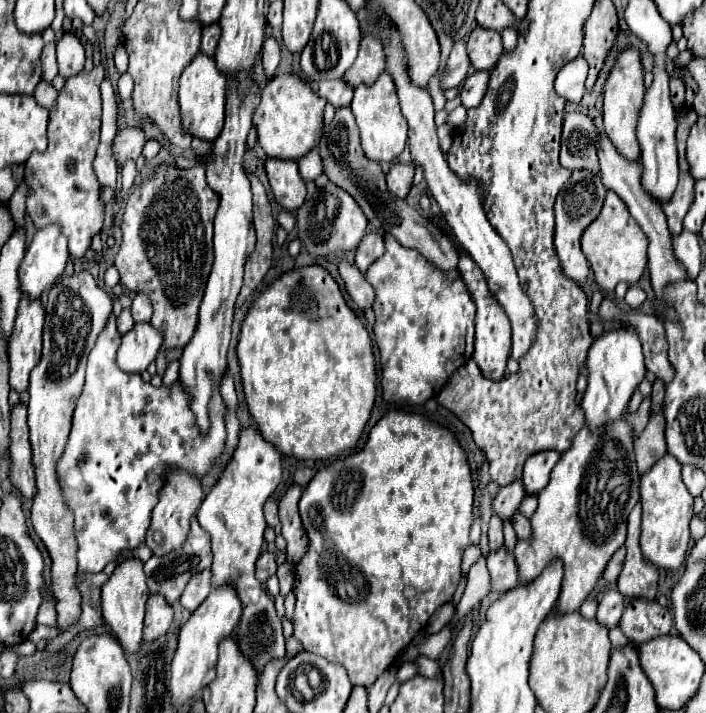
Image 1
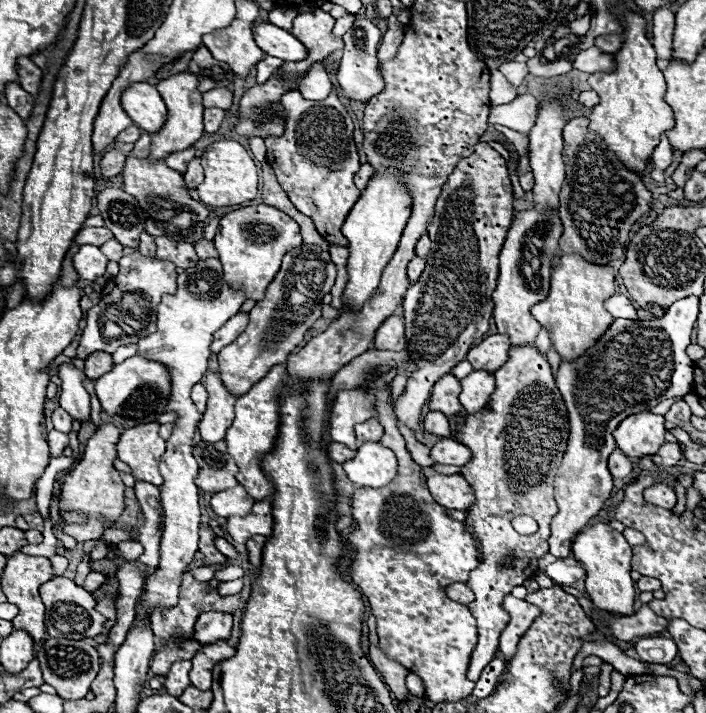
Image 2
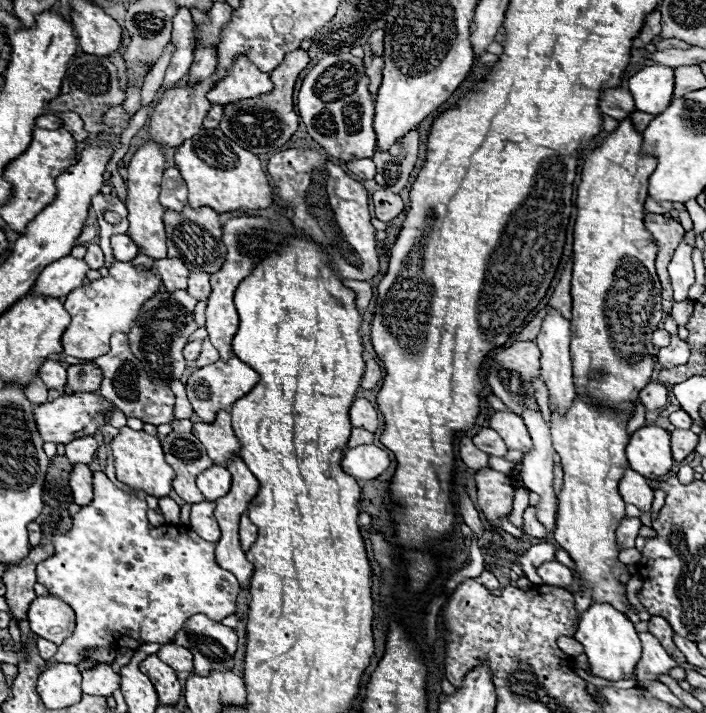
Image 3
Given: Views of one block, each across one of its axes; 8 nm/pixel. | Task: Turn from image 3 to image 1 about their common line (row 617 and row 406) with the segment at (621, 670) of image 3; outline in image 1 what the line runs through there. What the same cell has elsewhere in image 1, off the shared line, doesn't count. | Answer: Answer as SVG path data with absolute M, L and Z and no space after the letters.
M616 328L602 332L588 350L586 368L588 368L588 386L580 406L584 410L588 428L598 428L604 426L606 422L620 418L626 412L634 388L644 380L646 368L640 338L636 336L636 332L632 332L632 328Z

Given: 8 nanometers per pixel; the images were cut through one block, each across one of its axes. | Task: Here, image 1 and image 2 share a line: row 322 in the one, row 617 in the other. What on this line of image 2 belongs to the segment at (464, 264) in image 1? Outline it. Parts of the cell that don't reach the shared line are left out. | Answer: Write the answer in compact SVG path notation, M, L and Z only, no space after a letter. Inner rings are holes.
M518 346L510 350L508 362L494 372L496 378L496 390L488 402L488 406L482 412L468 414L458 424L456 440L472 450L472 460L462 466L462 476L470 482L476 494L474 506L468 508L466 528L474 536L478 550L480 550L480 564L470 572L468 586L476 594L476 600L468 604L472 616L478 620L478 646L472 652L470 666L468 666L468 678L472 682L478 682L482 670L490 664L490 660L498 652L498 638L500 632L508 624L508 612L504 612L504 596L512 592L514 586L524 584L524 580L532 578L538 572L538 560L548 552L548 536L550 536L550 522L554 514L558 512L552 492L552 480L556 476L556 470L562 462L562 456L566 452L566 440L568 440L568 416L566 406L562 402L562 396L554 384L552 370L544 356L538 354L538 350L528 346ZM510 514L528 514L532 516L540 530L530 536L522 536L512 528L512 516Z

